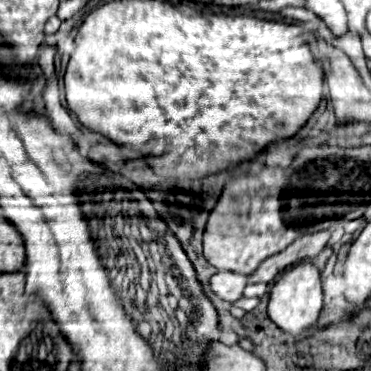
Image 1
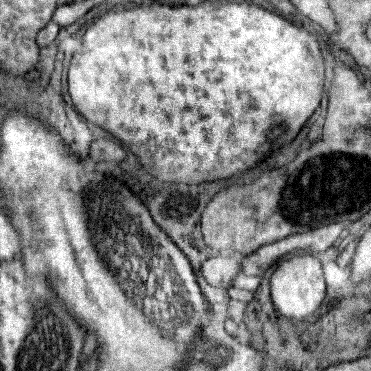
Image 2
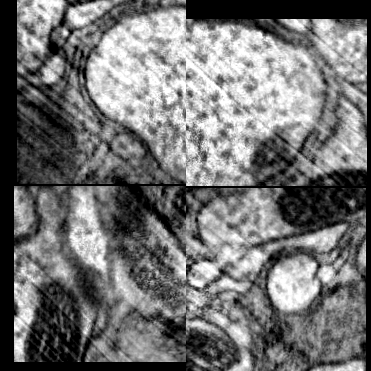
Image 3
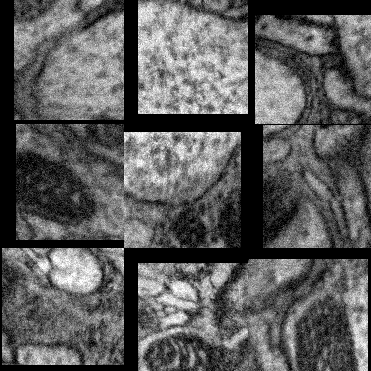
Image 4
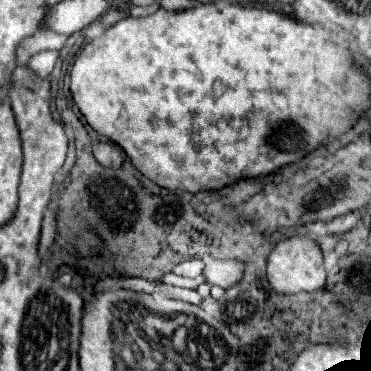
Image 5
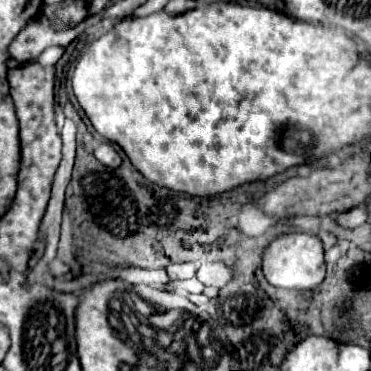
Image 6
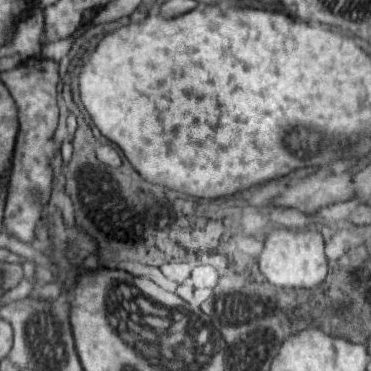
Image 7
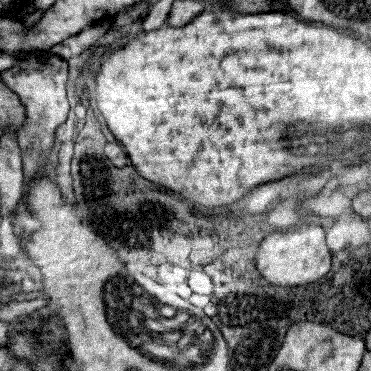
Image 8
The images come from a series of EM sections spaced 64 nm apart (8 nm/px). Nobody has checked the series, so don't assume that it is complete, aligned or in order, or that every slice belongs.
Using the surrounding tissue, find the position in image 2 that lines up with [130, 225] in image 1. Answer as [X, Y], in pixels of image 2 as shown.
[133, 230]

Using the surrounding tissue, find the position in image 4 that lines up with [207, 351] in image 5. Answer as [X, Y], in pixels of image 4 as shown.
[172, 362]

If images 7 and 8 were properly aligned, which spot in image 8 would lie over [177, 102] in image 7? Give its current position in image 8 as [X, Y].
[181, 103]

